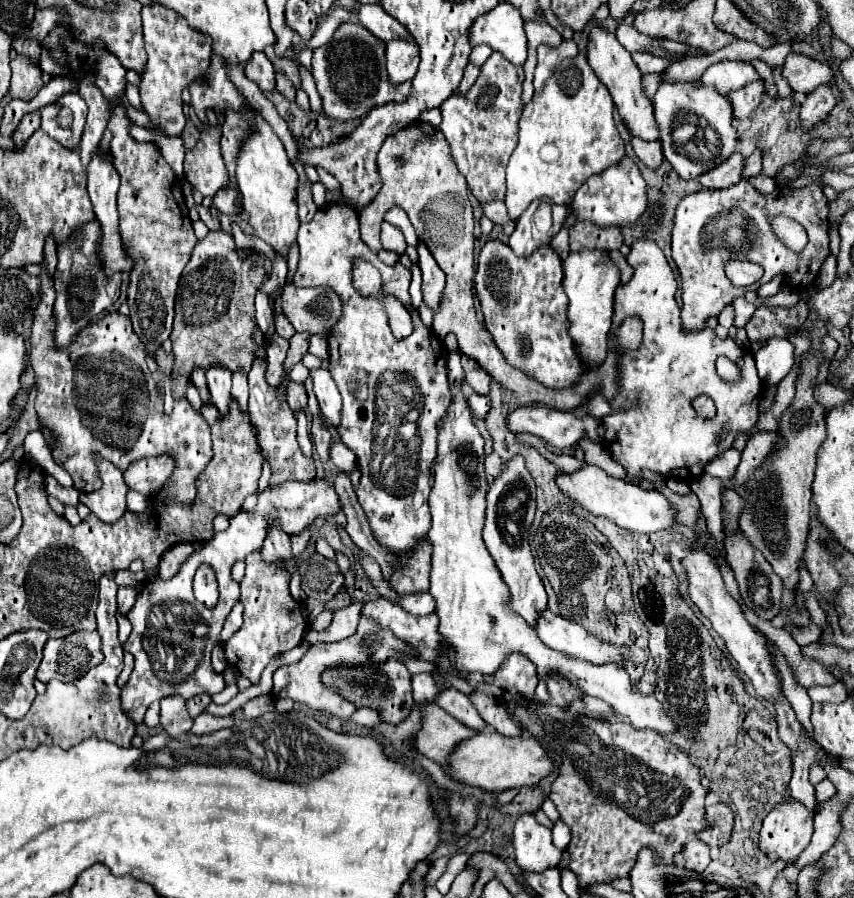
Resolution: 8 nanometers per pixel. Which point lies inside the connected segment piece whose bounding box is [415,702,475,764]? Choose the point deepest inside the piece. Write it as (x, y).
(439, 733)

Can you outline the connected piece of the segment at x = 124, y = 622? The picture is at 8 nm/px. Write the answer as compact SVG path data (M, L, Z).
M119 612L116 613L116 619L118 623L118 638L121 644L123 644L129 637L132 626L129 620Z

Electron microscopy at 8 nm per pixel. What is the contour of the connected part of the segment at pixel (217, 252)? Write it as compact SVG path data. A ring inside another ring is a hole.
M223 230L209 232L197 242L179 280L175 298L175 322L171 332L175 354L173 396L185 396L185 384L195 366L209 368L213 364L223 364L231 372L239 366L249 372L257 350L251 340L255 314L253 300L265 280L263 258L265 254L253 254L247 260L241 260L233 236Z

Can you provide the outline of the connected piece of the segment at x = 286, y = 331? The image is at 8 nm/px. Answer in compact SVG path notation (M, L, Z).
M283 312L275 314L275 332L277 332L281 338L285 338L285 340L289 340L296 333Z

